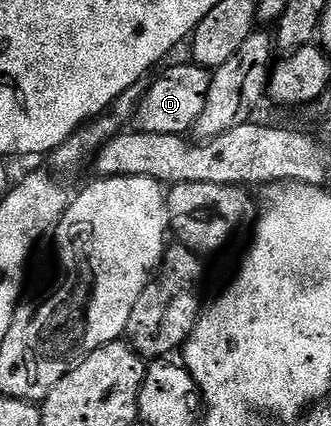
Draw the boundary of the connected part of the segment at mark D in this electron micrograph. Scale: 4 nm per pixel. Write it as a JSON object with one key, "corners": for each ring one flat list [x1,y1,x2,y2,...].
{"corners":[[193,61,185,62,168,68,150,88,143,90,142,100,134,111,133,130,181,136,193,132,200,113,204,113,204,101,208,101,211,72]]}

